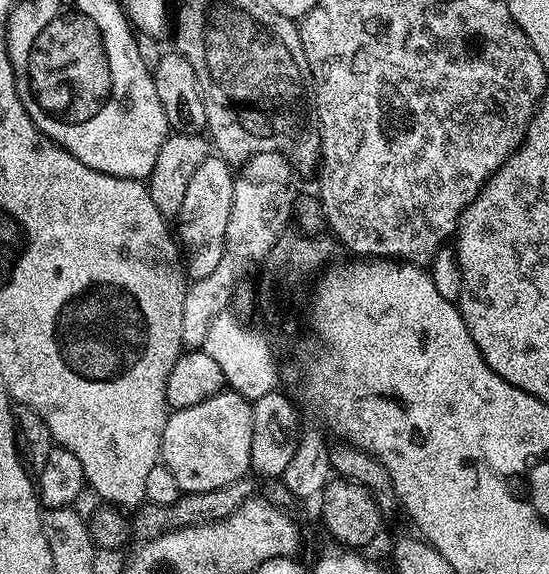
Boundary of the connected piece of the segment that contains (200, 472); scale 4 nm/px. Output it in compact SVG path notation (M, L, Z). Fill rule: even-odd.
M220 391L196 406L171 411L166 417L160 460L168 466L168 470L172 470L172 475L176 477L176 482L180 482L183 492L220 490L220 486L228 486L228 482L243 479L251 471L251 458L252 404L239 392Z

